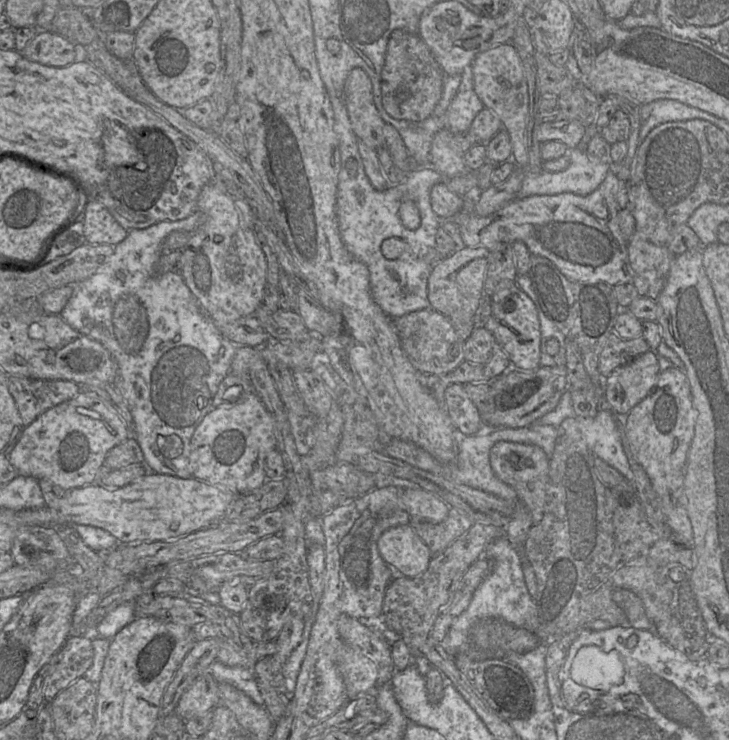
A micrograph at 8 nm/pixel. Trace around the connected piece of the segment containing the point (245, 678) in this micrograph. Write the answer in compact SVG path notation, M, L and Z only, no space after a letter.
M214 661L207 670L218 684L230 684L249 696L255 704L266 708L252 667L227 666Z

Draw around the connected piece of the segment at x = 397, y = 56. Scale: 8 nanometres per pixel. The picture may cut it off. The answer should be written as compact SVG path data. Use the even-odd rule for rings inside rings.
M395 29L390 34L381 70L381 96L386 112L396 120L420 123L430 117L443 90L443 71L419 35Z

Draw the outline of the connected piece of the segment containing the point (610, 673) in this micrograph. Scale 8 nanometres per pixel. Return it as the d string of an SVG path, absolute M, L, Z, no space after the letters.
M586 645L576 653L570 675L582 686L609 690L622 682L624 669L617 651L606 652L599 646Z

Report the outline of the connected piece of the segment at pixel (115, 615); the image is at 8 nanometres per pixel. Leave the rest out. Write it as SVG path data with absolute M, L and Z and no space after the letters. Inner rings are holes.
M134 601L123 602L109 612L96 626L87 629L82 635L91 640L97 637L111 640L119 630L135 618Z

